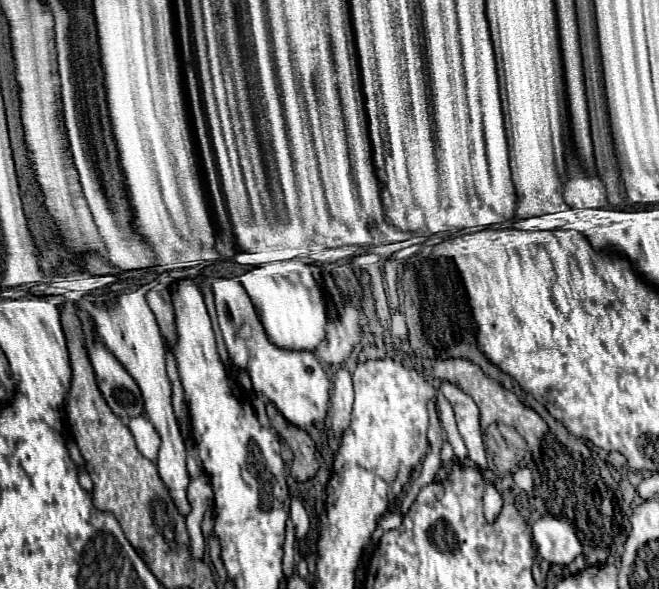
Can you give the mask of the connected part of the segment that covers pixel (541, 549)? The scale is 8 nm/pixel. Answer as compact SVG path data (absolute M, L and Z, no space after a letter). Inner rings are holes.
M552 515L534 521L532 539L538 555L548 563L568 565L582 553L582 545L574 533L574 527Z

